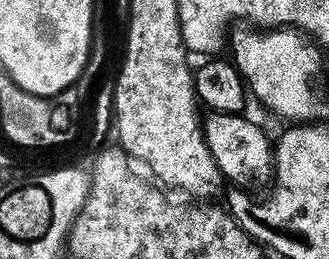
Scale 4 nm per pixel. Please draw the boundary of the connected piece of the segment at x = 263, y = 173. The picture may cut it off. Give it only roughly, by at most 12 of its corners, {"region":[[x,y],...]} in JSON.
{"region":[[205,114],[225,180],[249,193],[274,183],[274,143],[247,114]]}

